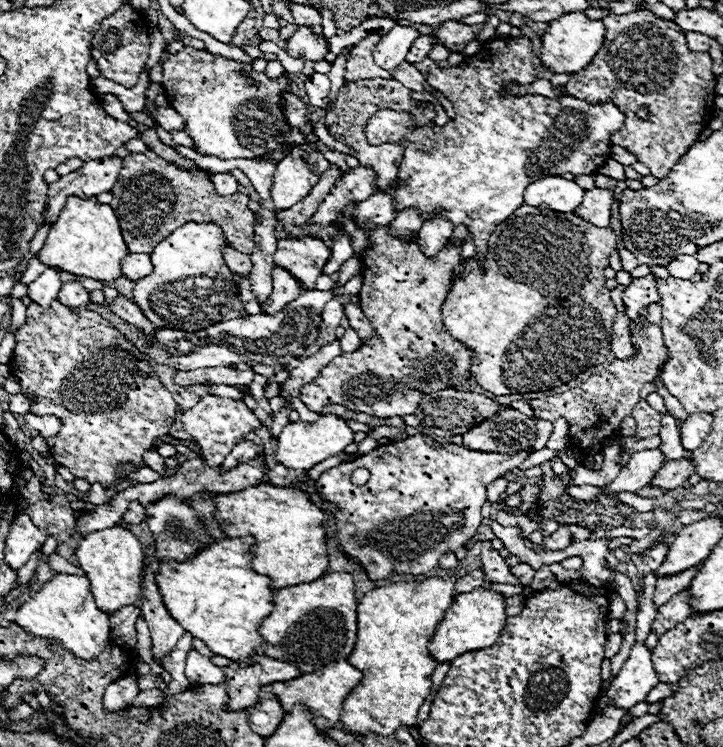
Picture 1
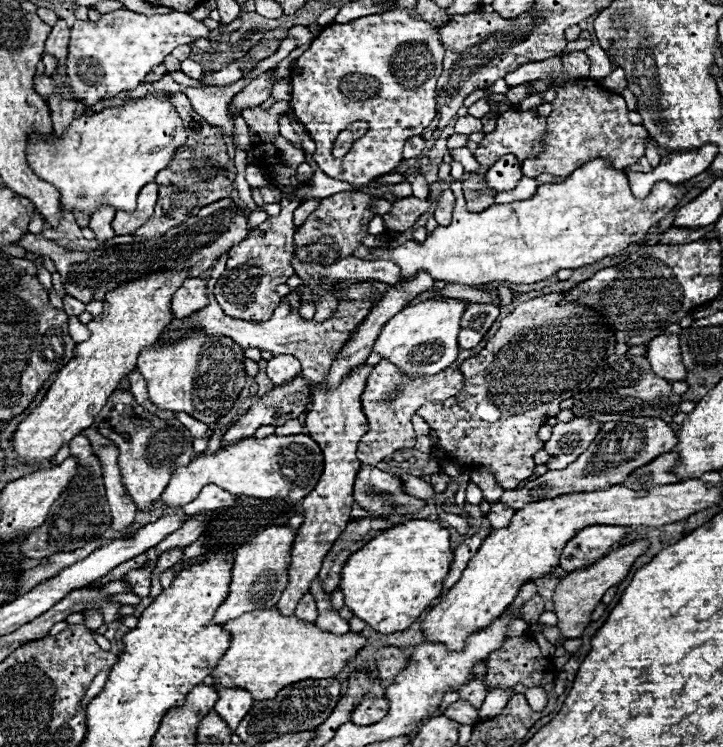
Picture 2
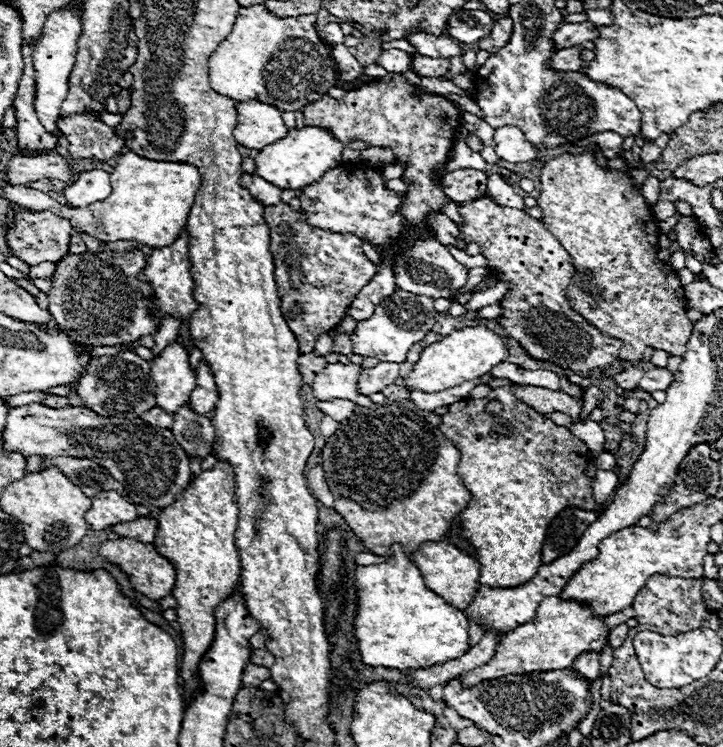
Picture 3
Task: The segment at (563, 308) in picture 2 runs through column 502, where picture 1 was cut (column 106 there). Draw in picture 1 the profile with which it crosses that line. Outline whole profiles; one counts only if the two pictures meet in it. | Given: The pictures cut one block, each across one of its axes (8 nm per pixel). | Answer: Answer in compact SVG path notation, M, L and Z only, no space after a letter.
M54 300L50 308L42 308L42 306L38 306L36 302L32 302L32 304L28 306L26 316L28 316L28 318L26 318L24 328L16 332L16 348L14 348L14 354L12 354L12 360L10 360L10 368L12 368L12 374L18 378L22 390L36 396L36 402L32 402L32 410L30 410L32 414L36 414L36 416L52 414L52 416L60 416L60 420L64 420L64 428L62 428L56 436L48 438L50 456L56 460L56 464L66 466L76 478L84 478L84 480L88 480L90 484L98 482L98 484L102 484L104 488L110 488L112 484L124 480L124 478L118 474L118 468L120 468L122 462L130 462L132 468L134 468L134 472L140 470L140 468L144 468L146 464L144 464L144 460L142 460L142 454L144 454L148 448L152 448L152 444L156 442L158 436L168 434L168 430L172 428L172 424L174 424L174 420L176 420L176 410L178 410L178 404L174 402L172 394L162 386L158 374L152 370L152 366L150 366L150 362L148 362L148 356L146 356L144 352L140 352L140 350L138 350L120 330L116 330L108 320L104 320L98 312L92 312L92 310L70 310L70 308L62 306L58 300Z

